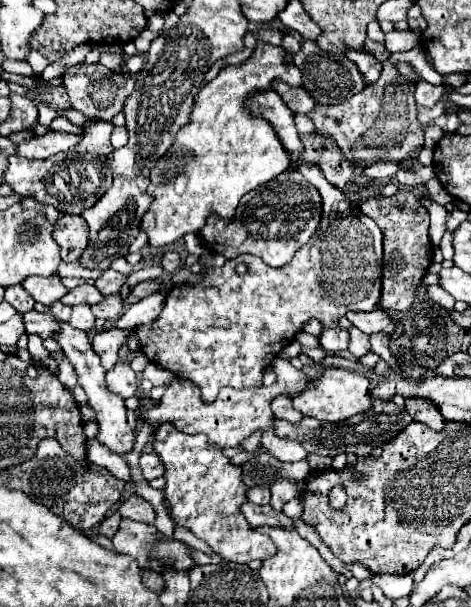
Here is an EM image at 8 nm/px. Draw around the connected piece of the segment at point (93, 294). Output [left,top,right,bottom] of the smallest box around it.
[62,284,104,306]

